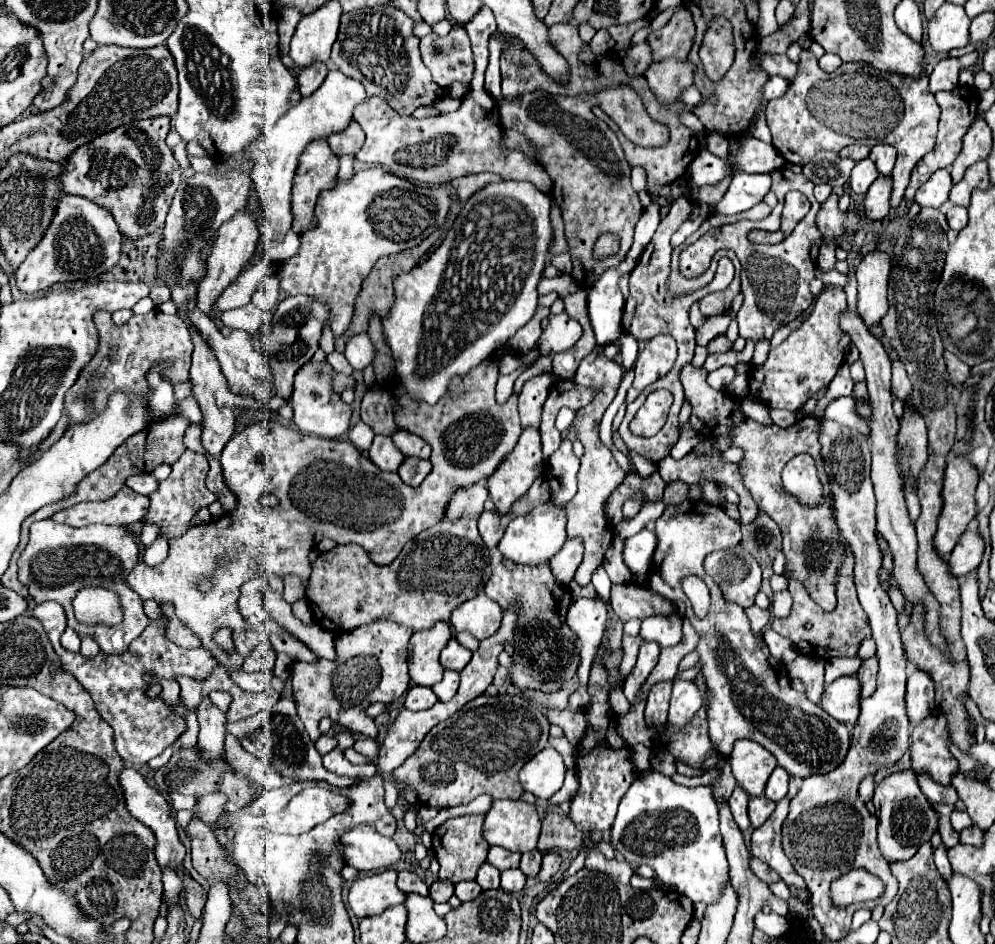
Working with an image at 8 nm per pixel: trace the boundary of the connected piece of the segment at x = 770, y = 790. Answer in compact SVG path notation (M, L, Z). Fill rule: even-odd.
M776 767L766 783L766 791L764 795L770 799L770 801L780 801L784 799L788 793L788 773L782 769L782 767Z

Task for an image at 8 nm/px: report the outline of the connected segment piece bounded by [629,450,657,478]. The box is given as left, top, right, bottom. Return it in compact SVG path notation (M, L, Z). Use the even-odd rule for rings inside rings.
M629 450L629 454L634 467L642 478L650 476L657 470L657 466L653 462L645 459L641 455L638 455L636 452Z

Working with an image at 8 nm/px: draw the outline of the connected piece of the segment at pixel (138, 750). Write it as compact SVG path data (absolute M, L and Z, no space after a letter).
M58 603L36 605L30 611L30 615L42 623L54 651L60 655L64 671L74 675L76 681L80 681L80 685L92 695L100 717L114 729L116 751L126 763L148 763L152 757L160 755L166 747L174 745L178 735L186 729L186 723L182 719L186 709L180 703L174 709L168 709L160 697L154 701L148 699L144 695L148 685L142 681L142 673L152 673L166 679L174 679L174 675L190 675L196 679L204 679L214 667L214 661L210 659L208 651L182 649L172 641L168 641L164 637L164 627L166 627L166 617L164 617L158 623L150 623L144 629L144 633L132 641L126 653L120 655L98 653L98 657L94 659L84 659L80 653L68 653L60 647L60 635L66 629L66 617L64 617L64 609Z

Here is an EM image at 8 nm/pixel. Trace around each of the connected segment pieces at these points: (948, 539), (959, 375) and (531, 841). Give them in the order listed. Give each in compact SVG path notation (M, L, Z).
M954 457L944 471L944 489L942 489L942 511L938 517L938 531L934 535L934 549L936 553L944 559L952 553L954 545L958 543L960 535L966 531L966 525L972 521L976 515L976 501L974 501L974 491L978 485L978 471L976 467L966 461L964 457Z
M944 351L944 359L946 359L946 367L948 367L948 375L952 383L960 387L970 377L970 367L964 361L960 361L956 355L952 355L950 351Z
M496 799L482 825L482 837L488 845L500 845L516 853L536 849L540 831L541 821L536 807L522 799Z

